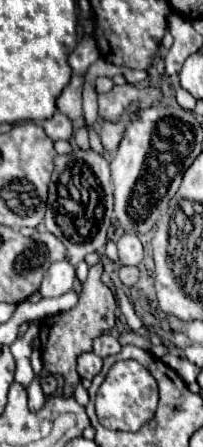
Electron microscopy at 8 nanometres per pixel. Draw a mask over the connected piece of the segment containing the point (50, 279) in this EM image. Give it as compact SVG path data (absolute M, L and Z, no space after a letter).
M67 259L65 261L57 261L45 273L39 293L41 293L41 297L61 297L67 291L71 291L73 279L75 279L73 265L69 265Z

